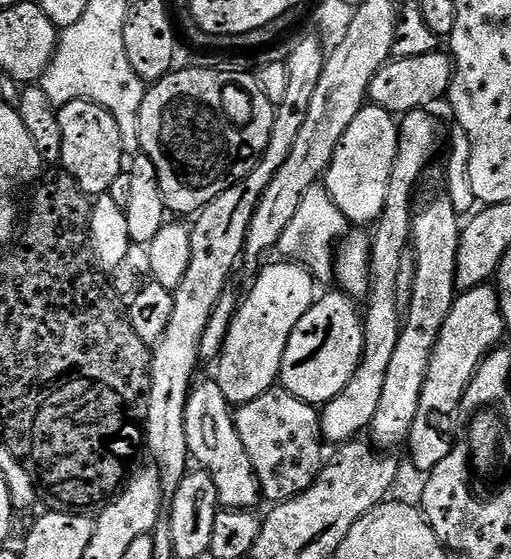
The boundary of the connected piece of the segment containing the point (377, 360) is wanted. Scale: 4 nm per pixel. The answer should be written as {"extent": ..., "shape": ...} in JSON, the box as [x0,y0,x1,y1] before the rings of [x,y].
{"extent":[320,109,440,444],"shape":[[[431,109],[426,110],[415,110],[414,112],[410,112],[409,114],[403,115],[399,119],[398,125],[400,128],[400,143],[398,144],[398,156],[394,162],[394,172],[390,174],[390,184],[388,185],[388,191],[386,192],[386,204],[384,205],[384,212],[382,215],[383,221],[379,223],[380,231],[377,234],[374,234],[372,238],[372,263],[370,264],[370,272],[372,273],[372,281],[368,288],[368,297],[366,299],[366,305],[368,305],[368,314],[367,310],[366,313],[363,315],[362,321],[364,324],[364,358],[360,362],[359,368],[356,369],[354,372],[354,376],[350,380],[350,384],[346,384],[346,388],[342,393],[339,394],[334,400],[330,400],[326,405],[323,407],[322,413],[320,415],[320,432],[325,443],[331,444],[331,442],[336,442],[335,444],[343,444],[345,442],[353,441],[357,436],[363,435],[360,434],[369,429],[372,425],[372,421],[374,420],[374,412],[378,412],[378,399],[382,396],[382,387],[386,380],[386,371],[390,365],[390,360],[394,353],[394,347],[398,344],[398,336],[400,335],[400,327],[402,325],[402,294],[400,298],[400,269],[404,266],[404,250],[406,254],[406,247],[409,245],[410,238],[407,233],[404,234],[402,231],[399,230],[400,222],[404,222],[404,224],[411,223],[414,217],[414,205],[412,206],[412,193],[416,190],[416,185],[420,182],[420,177],[424,174],[424,169],[427,168],[428,165],[431,164],[432,161],[436,158],[436,153],[440,150],[440,122],[438,119],[432,115],[433,111]]]}

